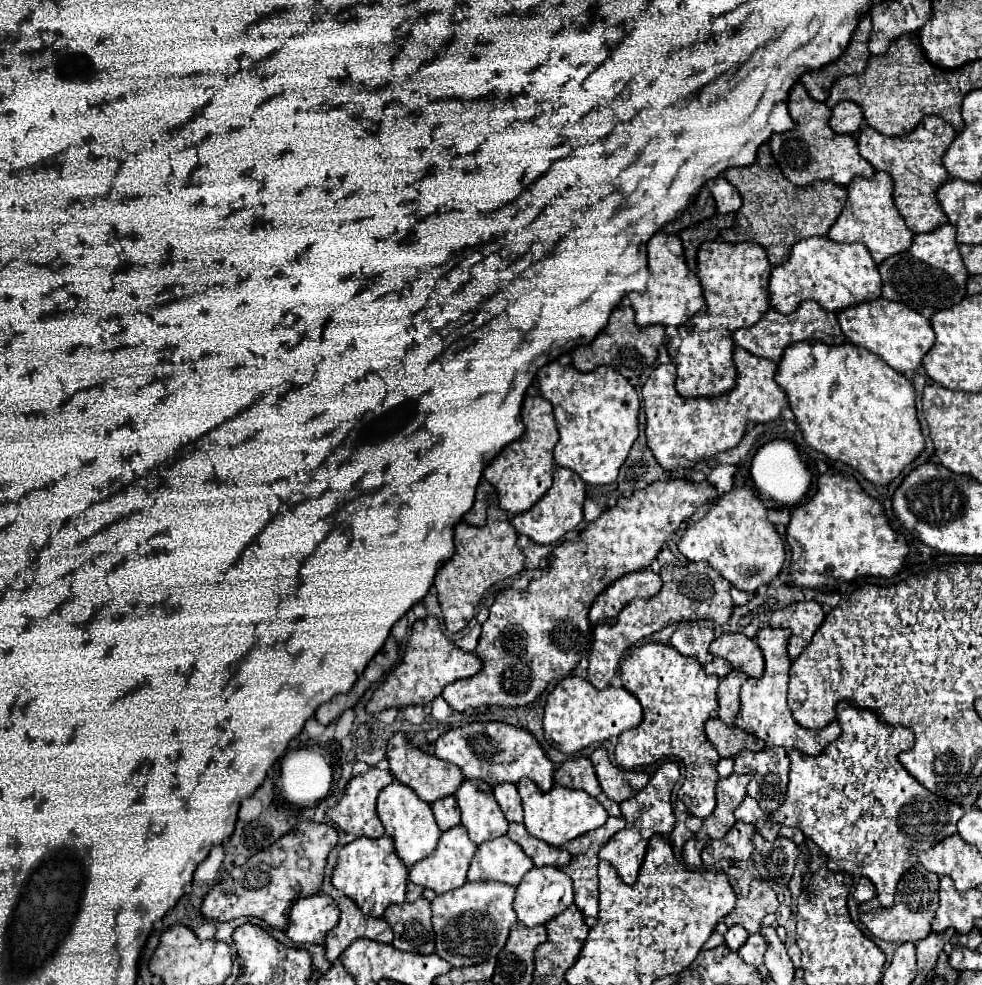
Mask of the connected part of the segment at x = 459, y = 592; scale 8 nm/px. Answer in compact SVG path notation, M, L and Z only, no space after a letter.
M490 508L488 520L484 526L470 526L460 522L456 526L456 552L436 574L434 586L438 590L438 602L444 612L446 630L462 630L474 616L474 608L480 602L482 594L496 582L518 574L524 568L524 554L516 546L516 530L510 524L510 514L502 508Z

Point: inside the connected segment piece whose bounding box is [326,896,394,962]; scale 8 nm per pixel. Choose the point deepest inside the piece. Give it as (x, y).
(352, 925)

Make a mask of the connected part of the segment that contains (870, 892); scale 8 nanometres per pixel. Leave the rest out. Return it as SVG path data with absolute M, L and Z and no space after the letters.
M866 876L858 878L856 890L854 890L854 898L856 898L858 902L868 902L868 900L872 900L874 896L876 896L876 888L874 888L874 884L870 882L870 878L866 878Z

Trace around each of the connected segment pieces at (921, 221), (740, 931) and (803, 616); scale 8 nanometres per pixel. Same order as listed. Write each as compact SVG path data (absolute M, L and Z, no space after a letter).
M924 116L920 124L904 136L884 136L874 128L866 126L858 136L860 156L866 158L876 170L884 170L894 182L894 206L904 218L906 226L914 234L930 232L948 222L946 214L936 202L936 190L948 180L948 172L942 166L942 154L954 140L956 132L938 116Z
M734 924L734 926L730 926L728 928L728 932L724 934L724 938L726 938L726 946L730 948L730 950L734 950L734 952L738 952L742 946L744 946L744 942L748 940L748 932L746 932L746 928L742 928L740 924Z
M814 600L796 602L786 608L780 608L772 614L770 626L774 628L790 628L792 636L788 642L788 656L794 660L812 640L814 632L824 620L822 606Z

